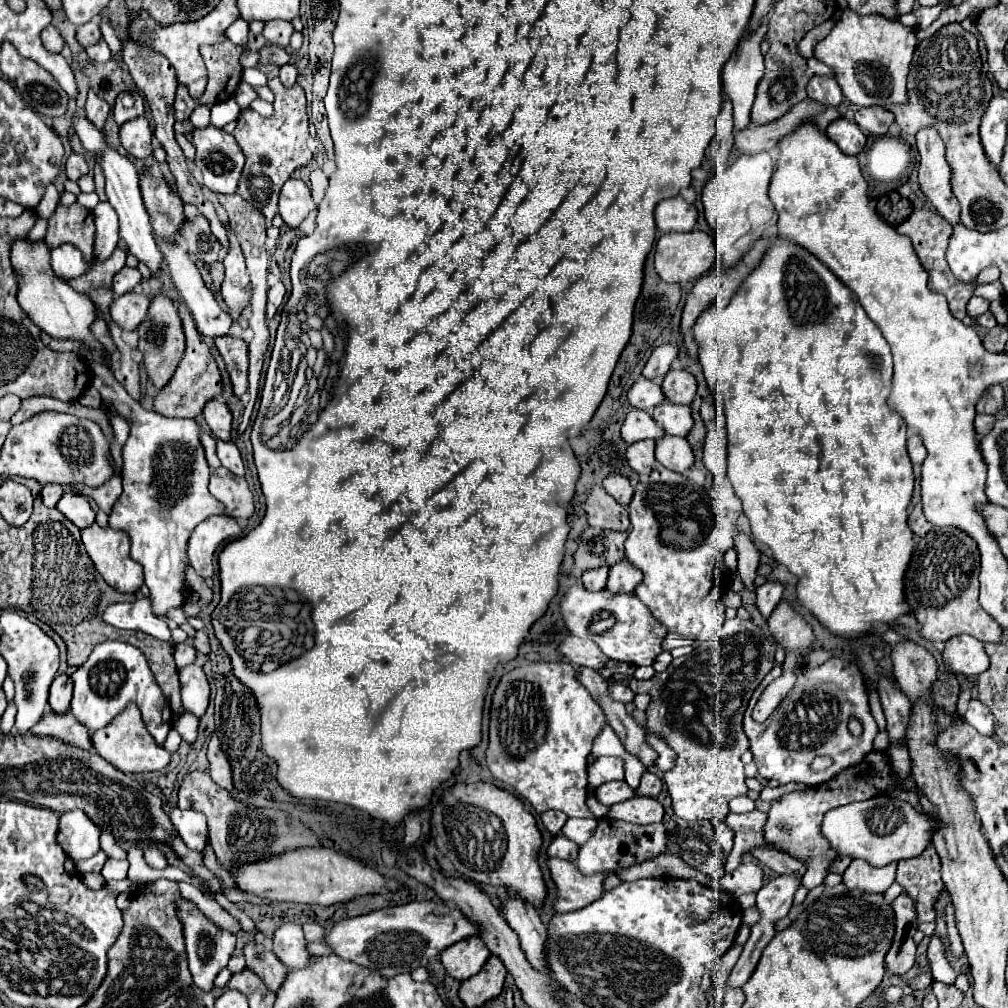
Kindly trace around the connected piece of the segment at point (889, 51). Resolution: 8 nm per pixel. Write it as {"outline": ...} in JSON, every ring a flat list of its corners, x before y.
{"outline":[[845,11,831,33,815,45,813,57,833,69,843,95,853,105,889,107,893,103,907,101,905,85,915,45,915,29,901,25,899,21,887,21,879,15,857,15,853,11]]}

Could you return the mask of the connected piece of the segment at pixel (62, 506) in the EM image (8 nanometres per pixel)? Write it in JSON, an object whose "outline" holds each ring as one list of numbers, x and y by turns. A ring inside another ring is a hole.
{"outline":[[63,493,63,497,57,503,57,509,73,521,79,529,91,527,95,523,95,511,91,509,89,501,83,495,77,493]]}

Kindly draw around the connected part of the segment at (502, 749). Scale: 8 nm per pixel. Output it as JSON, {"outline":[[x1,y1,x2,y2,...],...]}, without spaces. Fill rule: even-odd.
{"outline":[[555,661,513,669,501,677,495,689,495,697,507,697,507,701,495,705,493,699,491,705,487,765,493,777,511,787,537,813,559,809,567,817,593,817,585,805,587,757,591,753,593,739,607,725,607,717,603,709,587,693,587,689,579,685,579,679,575,677,575,667,565,661]]}

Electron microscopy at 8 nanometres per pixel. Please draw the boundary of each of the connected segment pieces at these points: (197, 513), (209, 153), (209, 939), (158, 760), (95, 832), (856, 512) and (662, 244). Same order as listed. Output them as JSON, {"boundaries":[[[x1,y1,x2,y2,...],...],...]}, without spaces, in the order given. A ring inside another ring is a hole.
{"boundaries":[[[91,363,91,371,93,371,93,379,91,385,95,389,99,389,101,397,111,403,117,413,129,423,129,441,123,445,123,493,117,499,117,503,113,505,113,511,109,515,109,527,111,529,121,529,125,533,129,533,131,539,131,559,137,561,139,565,143,565,143,573,145,573,145,585,149,587,151,595,151,607,153,613,163,617,167,609,183,605,183,593,181,589,185,587,185,579,183,579,183,569,189,563,187,561,187,541,193,533,193,529,197,527,197,523,201,523,203,519,207,519,209,515,219,515,223,513,223,505,219,501,215,501,215,497,211,497,207,485,209,485,209,465,205,461,205,453,203,447,199,443,199,427,195,421,191,419,169,419,163,417,155,411,145,411,139,401,135,401,113,377,111,369,99,363]],[[209,125,205,129,193,131,193,145,197,149,195,169,201,177,201,183,215,193,235,193,237,183,239,183,239,175,241,175,241,169,243,169,243,163,245,163,245,157,241,153,235,137,225,133,223,129]],[[179,899,177,903,177,917,183,925,183,937,185,937,185,949,187,949,187,959,189,959,189,971,193,975,193,983,203,989,211,991,213,981,221,969,225,969,233,949,235,949,235,935,227,929,221,929,215,925,213,919,209,919,193,901,189,899]],[[131,703,127,709,111,721,105,729,93,733,93,747,97,753,107,759,111,765,121,769,123,773,149,773,149,771,163,771,171,763,171,753,165,747,159,747,151,733,147,733,139,709]],[[69,811,59,821,59,845,73,859,89,859,99,851,99,827,81,811]],[[775,241,767,249,759,267,747,277,735,297,727,307,717,309,709,307,703,317,695,323,695,339,701,345,699,361,703,373,717,375,717,383,723,389,725,401,725,419,727,419,727,479,735,489,735,495,743,503,743,515,749,519,751,535,757,545,763,545,771,551,773,559,785,565,797,577,797,599,809,609,817,621,829,629,833,635,843,639,859,639,873,633,873,623,893,623,901,615,909,615,907,603,903,601,903,577,907,573,907,561,915,551,915,539,911,527,907,525,907,507,913,497,913,463,907,455,905,439,907,427,903,419,889,411,887,407,887,383,893,377,893,359,887,341,883,339,877,325,867,317,857,297,849,287,845,287,829,269,821,265,811,253,789,243]],[[689,231,689,233,665,233,657,241,655,249,655,271,659,277,667,283,681,283,681,281,691,281,707,273,709,269,716,265,717,254,715,241,709,237,705,231]]]}

